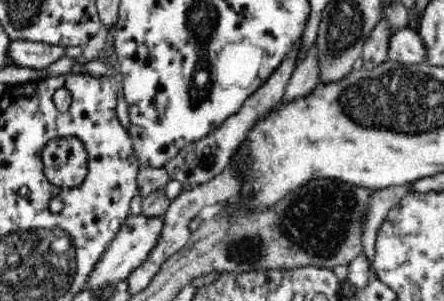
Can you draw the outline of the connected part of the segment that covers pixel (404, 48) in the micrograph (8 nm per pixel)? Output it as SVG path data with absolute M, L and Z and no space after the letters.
M394 29L388 44L388 60L404 64L426 62L426 45L417 30Z

